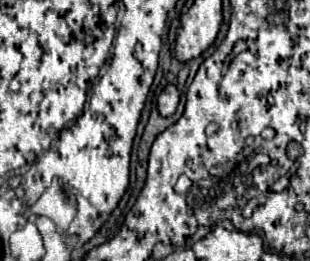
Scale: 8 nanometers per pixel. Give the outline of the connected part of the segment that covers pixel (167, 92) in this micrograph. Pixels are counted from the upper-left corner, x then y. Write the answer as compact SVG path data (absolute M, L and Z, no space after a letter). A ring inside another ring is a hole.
M166 85L164 91L158 97L158 111L160 111L160 115L162 117L172 115L176 111L176 107L178 107L178 101L180 101L178 89L174 85Z

